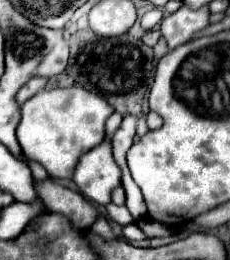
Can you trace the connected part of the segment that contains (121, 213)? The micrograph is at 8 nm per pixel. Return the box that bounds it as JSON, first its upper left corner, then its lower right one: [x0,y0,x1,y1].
[107,203,135,225]

